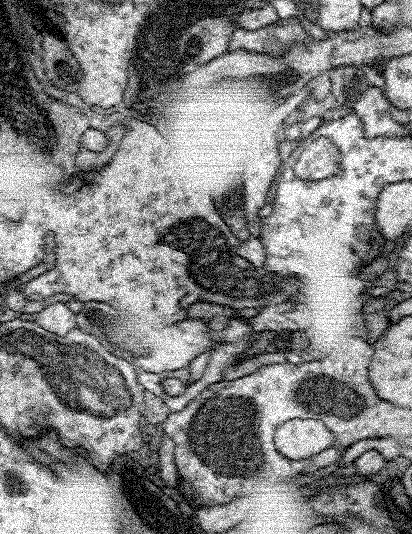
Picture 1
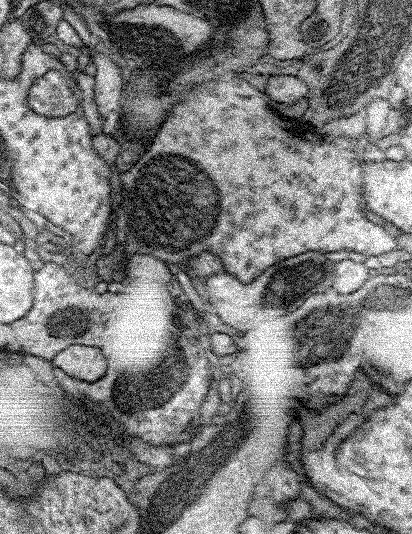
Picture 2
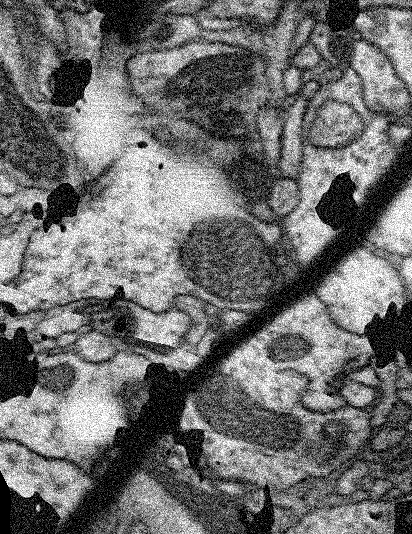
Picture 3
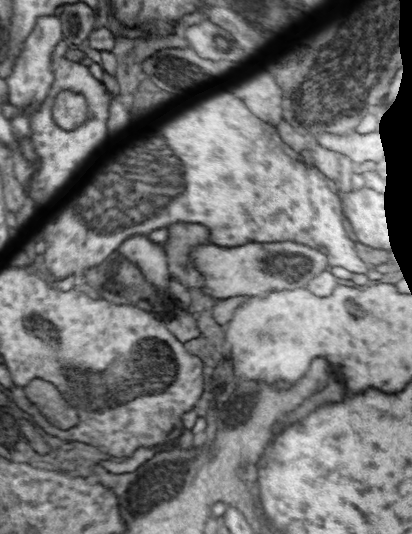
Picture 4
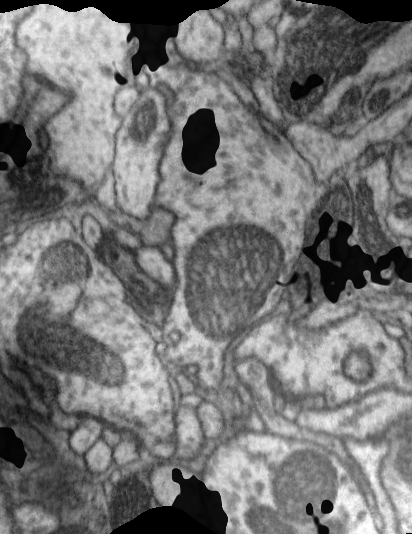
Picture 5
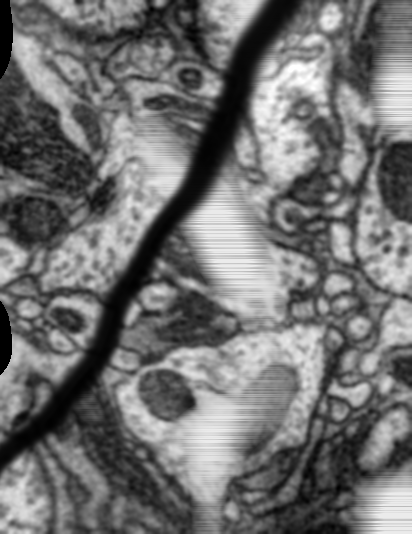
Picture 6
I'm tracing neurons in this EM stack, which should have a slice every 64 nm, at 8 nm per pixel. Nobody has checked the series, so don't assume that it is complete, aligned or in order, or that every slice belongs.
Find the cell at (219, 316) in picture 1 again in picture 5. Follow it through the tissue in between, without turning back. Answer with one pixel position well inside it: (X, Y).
(153, 231)

